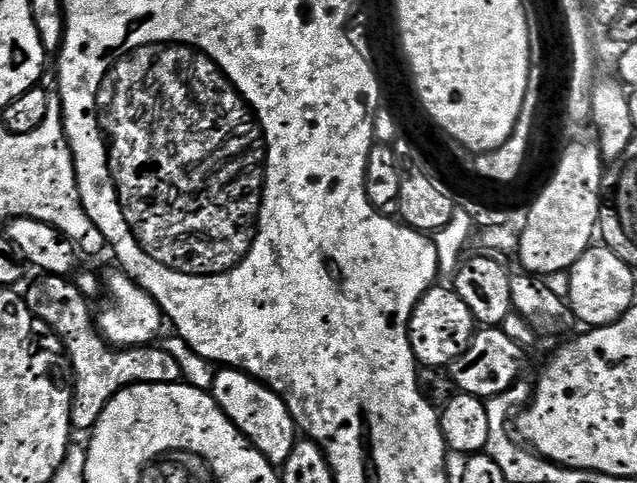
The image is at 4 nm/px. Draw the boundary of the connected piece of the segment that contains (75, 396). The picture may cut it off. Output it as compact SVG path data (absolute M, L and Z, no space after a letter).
M65 275L37 276L38 280L24 291L28 309L35 320L51 327L58 334L60 342L70 354L70 363L74 366L72 398L70 401L70 425L75 432L89 433L94 430L100 413L125 387L137 383L156 385L157 383L180 383L183 375L180 366L162 345L115 349L107 343L98 329L95 312L90 312L91 300L77 288Z

